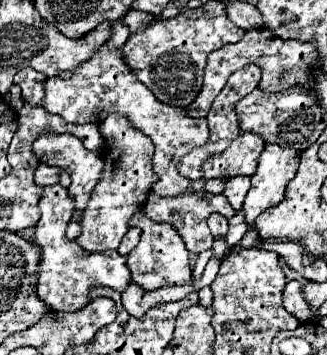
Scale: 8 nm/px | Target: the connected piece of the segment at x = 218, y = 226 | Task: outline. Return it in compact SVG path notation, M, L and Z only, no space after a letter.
M211 215L211 219L209 219L209 229L211 229L213 237L225 239L225 237L227 237L227 231L229 231L227 219L221 217L221 215Z

